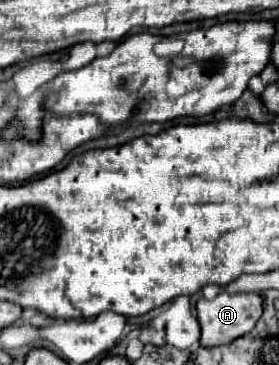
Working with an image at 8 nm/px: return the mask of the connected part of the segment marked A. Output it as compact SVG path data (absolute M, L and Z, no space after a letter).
M219 292L213 300L197 300L197 318L201 324L201 344L203 346L221 346L229 344L235 338L247 334L263 314L263 298L259 294L227 294Z

